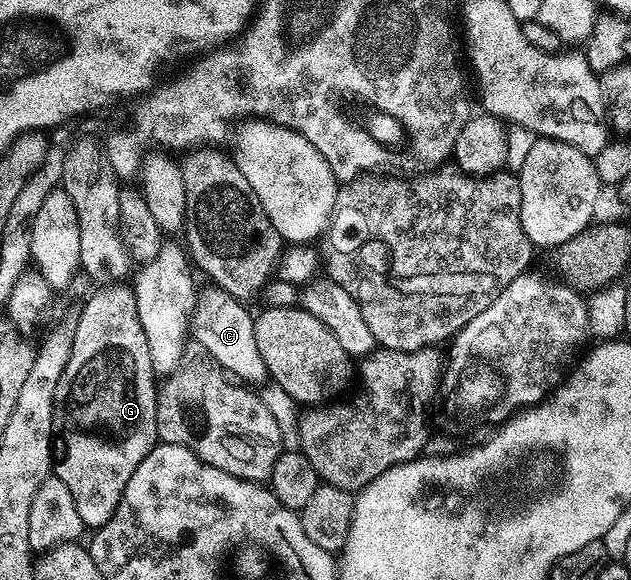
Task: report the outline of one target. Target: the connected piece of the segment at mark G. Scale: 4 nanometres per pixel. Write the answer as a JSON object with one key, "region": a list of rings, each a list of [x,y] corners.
{"region":[[[106,284],[91,296],[82,310],[82,316],[74,325],[74,339],[72,340],[72,356],[68,356],[68,364],[64,364],[64,376],[60,376],[60,384],[56,384],[56,396],[54,397],[54,444],[52,447],[52,474],[64,482],[65,487],[72,492],[76,510],[86,528],[97,528],[108,524],[116,512],[116,508],[122,499],[124,488],[128,480],[132,480],[132,472],[148,456],[148,452],[159,441],[158,425],[158,386],[156,375],[152,368],[152,356],[148,352],[148,340],[144,340],[144,328],[140,328],[140,316],[136,312],[136,296],[133,289],[126,284]]]}

